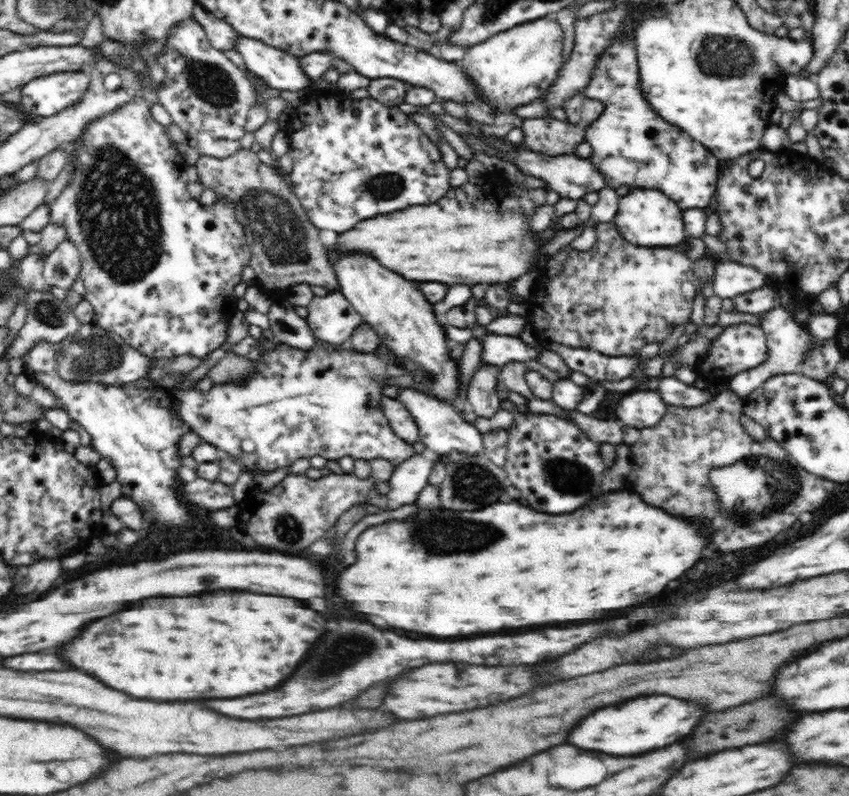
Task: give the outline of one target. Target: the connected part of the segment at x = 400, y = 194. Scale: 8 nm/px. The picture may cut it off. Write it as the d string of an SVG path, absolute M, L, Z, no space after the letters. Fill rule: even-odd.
M310 88L309 94L297 110L286 130L290 157L293 159L292 190L314 226L320 230L342 233L354 228L361 220L387 215L398 209L417 204L432 204L442 198L451 187L449 169L442 161L442 152L418 124L400 111L373 98L318 104L321 91Z

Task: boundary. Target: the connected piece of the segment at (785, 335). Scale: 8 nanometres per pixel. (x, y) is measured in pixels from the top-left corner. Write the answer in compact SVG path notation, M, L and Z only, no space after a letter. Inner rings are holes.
M781 306L770 310L770 312L757 315L761 322L761 328L765 333L766 346L768 348L768 358L764 363L754 368L744 370L735 374L729 382L729 390L736 395L744 398L750 392L754 392L756 388L760 388L768 378L779 374L790 374L799 372L800 365L806 359L806 356L813 350L814 346L821 346L825 341L814 337L806 329L801 328L791 314L786 312Z

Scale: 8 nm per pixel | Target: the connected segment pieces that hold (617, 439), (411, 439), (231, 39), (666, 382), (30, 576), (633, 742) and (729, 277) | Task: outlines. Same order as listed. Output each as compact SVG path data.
M577 409L565 410L565 413L569 418L586 433L586 436L590 437L594 443L610 443L620 444L623 442L624 430L620 428L622 424L616 421L610 421L606 419L597 419L592 415L582 414Z
M383 396L380 405L382 405L382 411L384 411L389 425L398 438L405 440L411 445L419 441L416 419L412 417L412 413L404 405L404 401L400 401L398 398L393 399Z
M198 3L192 10L192 18L203 27L206 37L214 49L220 51L234 49L234 44L238 42L240 35L228 22L213 16Z
M660 376L658 380L657 392L667 405L696 408L698 405L706 404L712 400L707 390L695 388L693 385L689 386L675 376Z
M44 557L38 559L34 564L26 566L26 574L16 584L14 592L16 594L42 594L44 590L50 588L50 584L62 574L60 558Z
M670 696L634 698L614 708L612 706L600 708L590 716L586 716L586 720L580 720L570 730L568 744L574 744L584 750L598 750L612 756L638 756L674 744L696 726L700 716L704 716L704 710L692 702L676 700Z
M734 261L715 264L713 290L720 298L734 298L739 294L766 286L766 275L754 267Z

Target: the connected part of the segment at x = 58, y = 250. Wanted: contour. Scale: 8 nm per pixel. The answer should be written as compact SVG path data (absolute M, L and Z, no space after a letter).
M66 238L47 254L44 261L43 275L48 288L58 286L71 296L70 288L72 283L80 277L81 271L82 257L78 247Z

